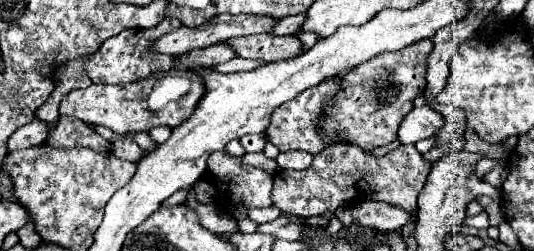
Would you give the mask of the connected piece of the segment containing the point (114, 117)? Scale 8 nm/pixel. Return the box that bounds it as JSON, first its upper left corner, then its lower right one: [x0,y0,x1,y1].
[59,70,205,134]

